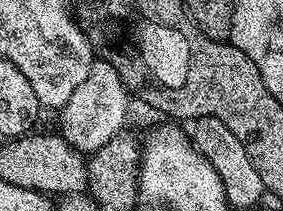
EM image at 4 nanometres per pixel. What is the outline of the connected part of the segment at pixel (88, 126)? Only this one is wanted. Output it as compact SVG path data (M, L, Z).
M95 59L88 78L84 78L80 86L76 86L72 98L68 98L66 105L60 109L60 134L76 151L92 154L125 129L122 127L126 124L126 111L129 110L130 104L132 105L132 100L120 74L116 74L116 70L108 61Z

